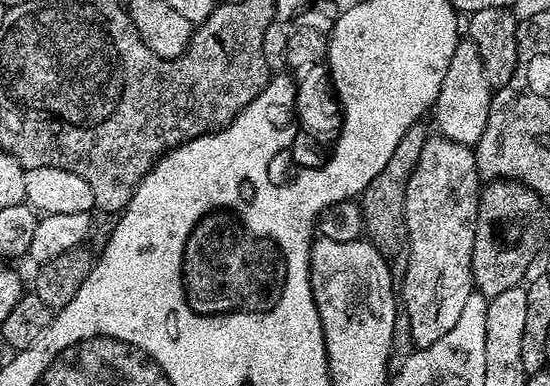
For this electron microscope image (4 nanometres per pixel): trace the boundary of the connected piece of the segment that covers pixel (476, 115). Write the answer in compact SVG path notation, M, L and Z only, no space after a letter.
M469 39L461 40L456 52L449 62L448 73L445 74L441 91L434 106L434 114L441 129L443 138L456 141L473 147L483 136L487 125L488 109L491 105L491 97L494 89L487 81L484 73L483 62L480 61L479 51Z

